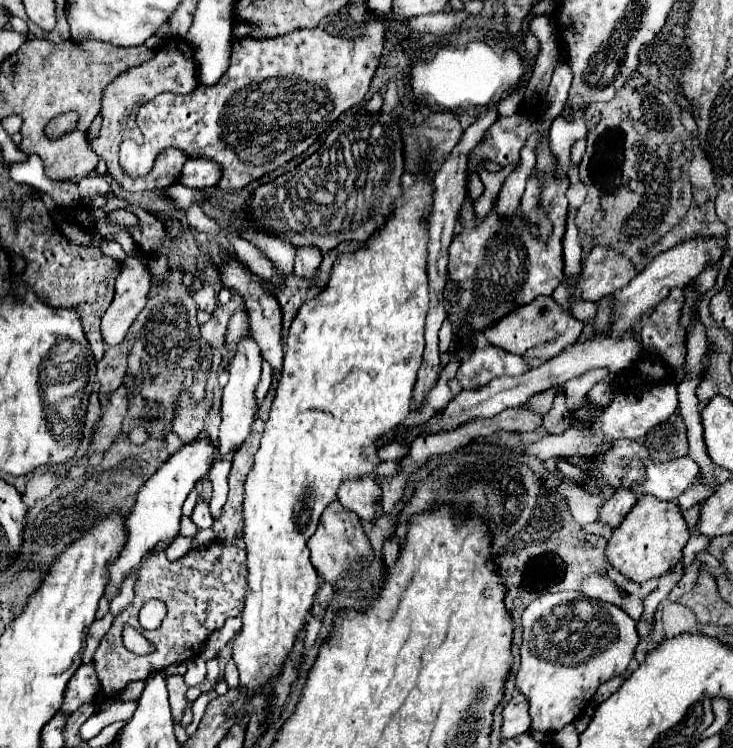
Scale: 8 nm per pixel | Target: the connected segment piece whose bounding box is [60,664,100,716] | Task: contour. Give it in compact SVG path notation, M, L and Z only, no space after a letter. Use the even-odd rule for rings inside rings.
M82 664L76 670L76 676L72 676L72 680L68 682L68 688L64 692L64 702L60 706L60 712L70 716L76 708L80 708L80 704L84 704L90 698L94 698L98 688L100 688L100 682L96 678L94 666L92 664Z

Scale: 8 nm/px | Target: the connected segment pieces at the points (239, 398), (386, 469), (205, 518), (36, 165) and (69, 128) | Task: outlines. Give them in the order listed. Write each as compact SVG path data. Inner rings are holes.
M244 336L238 342L238 350L230 362L230 380L222 394L222 424L218 434L218 456L226 456L228 452L232 452L250 434L250 426L254 420L254 406L256 406L254 390L260 382L260 366L262 366L262 356L258 344L250 336Z
M396 461L396 462L386 462L385 464L382 463L380 464L375 470L374 470L374 475L379 475L379 476L394 476L398 474L398 470L400 468L401 461Z
M198 502L198 504L196 504L194 514L192 514L190 518L192 518L192 522L194 522L200 530L210 528L210 526L214 524L214 520L212 520L212 516L210 516L210 508L208 508L208 504L204 504L204 502Z
M28 156L26 164L12 164L10 178L18 184L28 184L40 192L52 192L55 182L44 176L44 166L38 156Z
M68 112L68 114L62 114L62 116L56 116L48 122L46 126L46 136L50 140L56 140L56 138L62 138L64 134L70 134L76 130L76 124L78 124L78 114L76 112Z

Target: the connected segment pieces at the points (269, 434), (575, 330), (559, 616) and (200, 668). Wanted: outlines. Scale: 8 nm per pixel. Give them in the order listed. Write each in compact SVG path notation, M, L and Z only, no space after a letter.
M424 168L414 182L402 190L402 194L398 196L398 200L394 202L394 208L386 220L384 226L380 226L380 230L374 232L374 236L370 236L370 240L366 240L364 248L352 252L352 254L342 254L338 256L338 260L334 262L330 280L326 284L326 288L312 300L304 302L296 314L296 318L292 320L288 338L286 338L286 352L284 352L284 364L282 364L282 372L280 372L280 380L278 380L278 388L276 388L276 398L272 402L270 408L270 418L266 422L262 440L260 440L260 448L254 456L254 466L248 474L248 480L244 484L244 542L246 542L246 554L248 554L248 590L246 590L246 606L242 612L242 630L240 634L234 638L234 662L238 666L240 672L240 688L248 690L248 694L252 696L252 692L278 676L288 652L292 650L292 644L296 640L296 634L300 628L304 628L306 624L306 616L310 614L310 608L314 604L314 596L318 592L318 574L314 570L314 566L310 564L310 550L306 546L306 540L316 532L318 520L324 512L324 508L336 498L338 486L342 484L344 478L358 478L358 476L366 476L372 474L372 470L380 464L378 460L378 448L374 446L374 440L394 428L396 424L400 424L408 412L410 412L410 400L412 400L412 390L416 384L416 374L420 368L420 360L422 360L422 352L424 352L424 318L428 312L428 272L426 272L426 264L428 264L428 218L432 214L432 194L434 194L434 182L430 176L426 176L428 170Z
M540 296L532 300L532 304L526 304L524 308L518 308L512 312L512 316L504 316L496 328L490 328L484 336L500 348L506 348L512 354L520 354L524 358L540 358L540 360L550 360L564 348L572 346L582 334L584 324L576 320L568 310L564 310L554 298Z
M572 590L538 596L524 610L522 624L524 624L524 638L520 646L522 664L516 676L516 686L530 700L532 730L542 732L558 732L566 724L574 722L584 712L584 708L596 694L598 686L614 676L620 676L628 668L634 656L634 648L640 642L636 622L622 608L596 598L588 598L582 592Z
M200 656L186 661L187 672L183 676L184 681L189 687L200 684L207 675L205 660Z

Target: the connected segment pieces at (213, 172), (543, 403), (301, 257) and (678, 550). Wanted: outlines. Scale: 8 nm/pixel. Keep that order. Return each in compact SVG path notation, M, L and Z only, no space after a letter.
M188 158L180 176L180 182L184 186L200 188L200 190L216 186L216 180L220 180L220 168L216 168L216 164L212 164L210 160Z
M551 388L530 397L526 402L528 409L542 415L548 413L552 408L556 390L556 388Z
M298 246L296 248L296 262L294 272L302 278L312 278L320 266L322 252L316 246Z
M644 494L622 524L612 530L612 538L606 544L606 560L628 580L642 584L650 578L660 578L674 568L682 558L682 548L686 542L688 526L680 514L680 508L674 502L662 502Z

